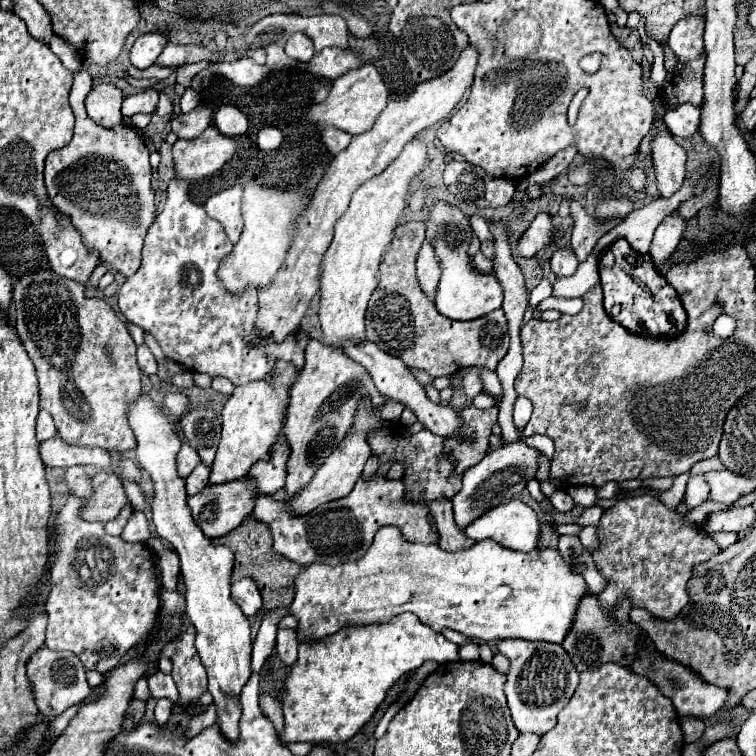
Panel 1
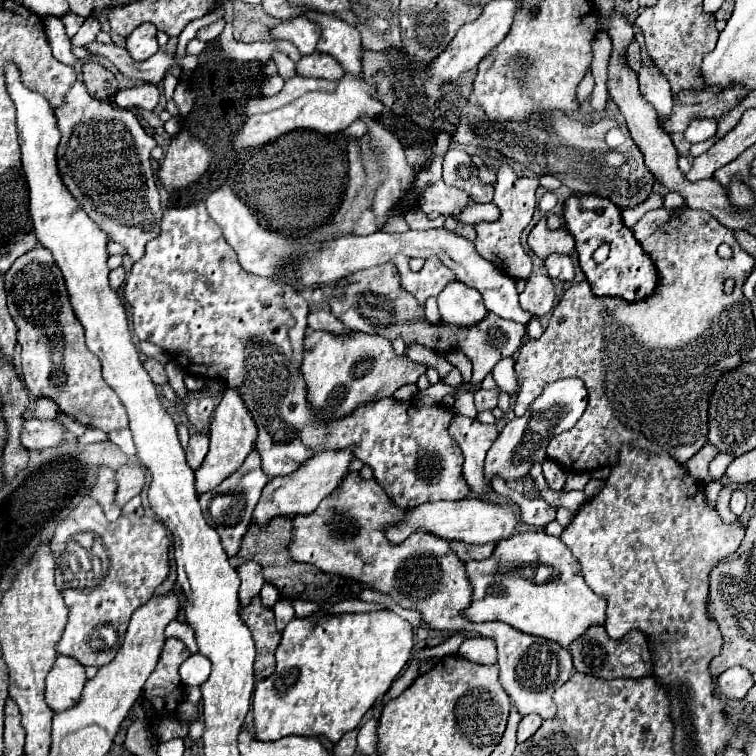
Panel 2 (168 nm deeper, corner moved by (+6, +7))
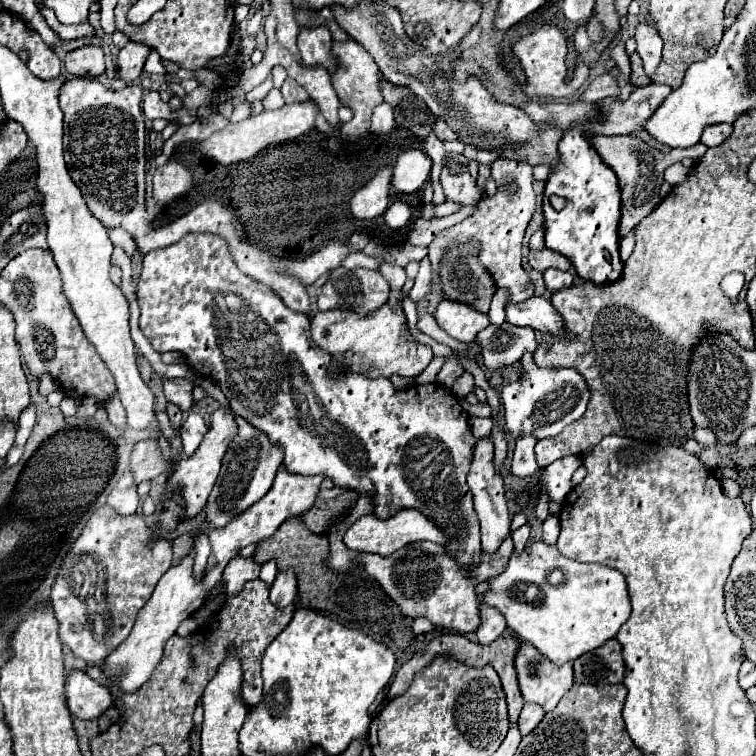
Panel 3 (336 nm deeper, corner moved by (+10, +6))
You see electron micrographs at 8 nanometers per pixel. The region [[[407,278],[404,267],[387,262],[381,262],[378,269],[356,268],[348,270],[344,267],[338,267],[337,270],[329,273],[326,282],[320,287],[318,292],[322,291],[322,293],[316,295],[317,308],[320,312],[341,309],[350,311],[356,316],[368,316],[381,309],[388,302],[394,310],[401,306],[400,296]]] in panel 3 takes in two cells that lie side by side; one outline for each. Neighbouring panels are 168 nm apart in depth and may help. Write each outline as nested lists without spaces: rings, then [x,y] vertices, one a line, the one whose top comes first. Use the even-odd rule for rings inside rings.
[[[381,262],[377,269],[382,273],[382,276],[390,283],[390,293],[388,304],[391,308],[397,309],[401,306],[401,294],[403,293],[403,286],[407,280],[407,275],[404,267],[387,262]]]
[[[338,267],[337,270],[331,271],[323,286],[317,293],[317,308],[320,312],[341,309],[350,311],[356,316],[368,316],[371,313],[381,309],[389,300],[390,283],[382,276],[377,269],[372,268],[356,268],[348,270],[344,267]]]

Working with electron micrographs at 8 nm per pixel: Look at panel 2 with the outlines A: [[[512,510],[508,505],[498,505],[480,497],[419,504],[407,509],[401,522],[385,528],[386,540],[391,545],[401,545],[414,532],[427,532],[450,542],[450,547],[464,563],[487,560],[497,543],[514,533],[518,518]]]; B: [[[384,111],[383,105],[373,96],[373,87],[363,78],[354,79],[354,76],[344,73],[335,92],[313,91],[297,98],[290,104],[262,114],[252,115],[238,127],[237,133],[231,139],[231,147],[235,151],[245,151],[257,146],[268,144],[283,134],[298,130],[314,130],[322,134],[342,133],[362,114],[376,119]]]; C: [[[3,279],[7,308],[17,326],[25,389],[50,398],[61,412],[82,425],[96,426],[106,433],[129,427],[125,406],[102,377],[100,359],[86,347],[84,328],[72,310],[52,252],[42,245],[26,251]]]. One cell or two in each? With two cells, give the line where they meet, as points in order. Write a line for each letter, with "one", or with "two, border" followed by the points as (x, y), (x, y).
A: two, border (450, 542), (458, 540), (474, 544), (487, 543), (489, 541), (496, 543)
B: one
C: one

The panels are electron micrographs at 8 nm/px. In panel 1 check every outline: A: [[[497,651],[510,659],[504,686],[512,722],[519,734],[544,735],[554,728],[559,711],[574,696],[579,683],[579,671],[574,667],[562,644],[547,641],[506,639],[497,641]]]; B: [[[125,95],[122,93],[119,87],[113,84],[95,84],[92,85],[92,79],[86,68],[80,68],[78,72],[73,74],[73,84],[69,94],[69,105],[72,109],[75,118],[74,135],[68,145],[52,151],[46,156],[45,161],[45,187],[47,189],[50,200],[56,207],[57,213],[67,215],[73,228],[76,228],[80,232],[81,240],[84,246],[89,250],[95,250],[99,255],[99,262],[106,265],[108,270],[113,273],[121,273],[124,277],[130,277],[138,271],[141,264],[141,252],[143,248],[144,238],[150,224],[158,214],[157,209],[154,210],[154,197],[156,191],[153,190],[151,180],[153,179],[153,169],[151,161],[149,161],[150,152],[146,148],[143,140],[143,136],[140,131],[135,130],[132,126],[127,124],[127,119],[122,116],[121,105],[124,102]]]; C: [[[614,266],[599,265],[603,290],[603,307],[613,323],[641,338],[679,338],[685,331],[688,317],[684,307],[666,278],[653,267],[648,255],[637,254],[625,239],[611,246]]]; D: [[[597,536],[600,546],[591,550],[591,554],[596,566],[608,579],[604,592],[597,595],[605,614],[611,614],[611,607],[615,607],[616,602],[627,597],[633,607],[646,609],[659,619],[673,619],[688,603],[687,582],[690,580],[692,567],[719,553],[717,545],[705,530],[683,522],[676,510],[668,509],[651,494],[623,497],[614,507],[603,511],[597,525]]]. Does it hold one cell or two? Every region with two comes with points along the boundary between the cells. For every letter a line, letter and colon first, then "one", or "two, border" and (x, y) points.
A: one
B: two, border (92, 85), (84, 100), (86, 113), (104, 127), (126, 123)
C: one
D: one

